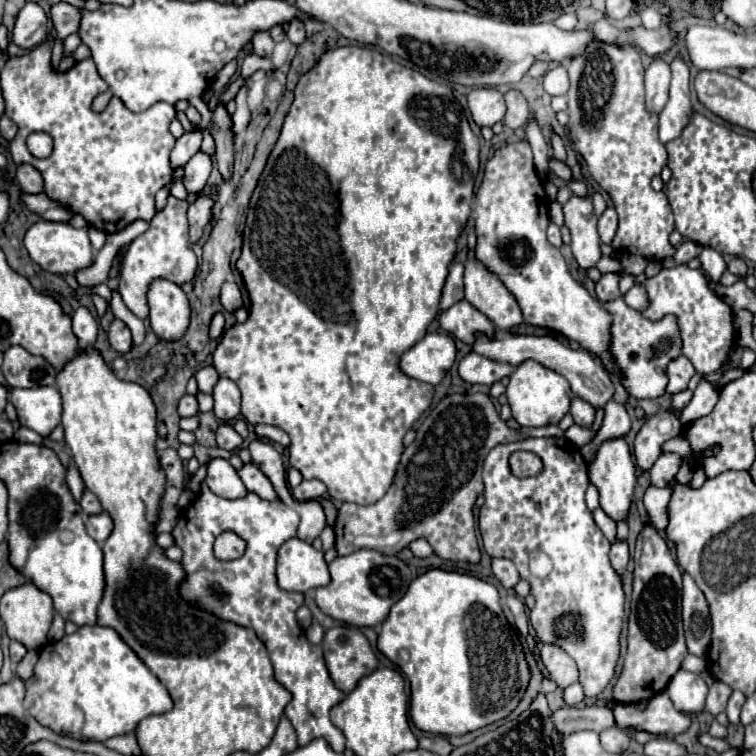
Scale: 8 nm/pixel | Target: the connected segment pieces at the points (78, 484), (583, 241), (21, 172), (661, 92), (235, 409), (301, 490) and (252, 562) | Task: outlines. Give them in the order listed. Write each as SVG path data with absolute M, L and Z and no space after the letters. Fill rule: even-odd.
M70 464L68 470L66 470L66 482L68 482L68 486L70 486L72 496L74 496L76 500L80 500L80 492L84 490L84 482L82 482L78 470L74 468L74 464Z
M572 196L564 204L564 222L570 228L572 234L572 254L580 268L588 270L598 264L602 252L600 252L600 238L596 232L596 216L592 212L592 200L590 196L578 198Z
M30 164L18 166L16 176L18 176L18 182L20 182L20 186L22 186L22 190L26 194L40 194L40 192L44 192L44 180L42 180L40 172L36 172L36 168L32 168Z
M656 58L646 70L646 108L654 114L660 114L668 102L670 88L670 66Z
M220 378L212 396L214 396L214 414L220 420L230 422L240 416L240 388L232 380Z
M302 480L302 484L292 490L292 496L296 500L318 500L324 494L326 494L326 486L320 480Z
M202 482L192 506L180 514L178 524L172 530L176 544L184 552L182 566L188 572L188 578L180 586L180 594L184 600L214 612L222 620L252 628L264 642L274 666L276 682L292 694L284 714L298 734L298 746L322 736L336 752L344 752L346 738L330 722L330 708L344 700L346 694L332 684L332 678L324 668L320 646L310 644L296 622L296 610L304 604L304 594L286 592L276 582L276 552L286 540L296 536L298 522L300 518L296 512L280 500L260 500L252 492L240 500L226 500L210 492ZM226 530L238 534L246 542L246 552L238 560L222 562L214 556L214 540Z

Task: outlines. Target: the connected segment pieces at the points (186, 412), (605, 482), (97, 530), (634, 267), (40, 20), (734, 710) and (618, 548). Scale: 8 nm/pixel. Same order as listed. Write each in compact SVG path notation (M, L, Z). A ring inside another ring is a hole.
M184 394L180 398L180 404L178 404L178 414L184 418L184 416L196 416L198 414L198 402L196 402L196 396L190 396L190 394Z
M624 438L608 440L604 444L604 454L596 458L596 470L590 470L590 482L598 488L600 508L614 522L626 520L636 486L636 474Z
M102 512L102 514L92 514L86 520L86 532L98 542L104 544L104 540L112 534L112 518Z
M622 256L622 266L628 274L642 274L646 268L648 260L644 256Z
M26 2L26 6L20 10L16 18L12 40L20 48L30 50L46 38L46 24L48 24L48 18L42 6L38 2Z
M740 690L732 692L732 696L728 700L728 706L726 706L726 714L728 714L730 724L738 724L740 722L740 708L742 708L744 700L746 700L746 696Z
M616 542L612 544L612 550L610 550L610 562L612 562L612 568L624 576L626 572L626 566L628 566L628 544L626 542Z

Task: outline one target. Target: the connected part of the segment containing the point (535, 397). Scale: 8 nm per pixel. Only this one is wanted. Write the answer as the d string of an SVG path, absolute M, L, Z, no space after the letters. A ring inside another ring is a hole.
M526 360L516 368L516 374L510 376L510 382L506 386L506 396L512 408L512 418L520 426L558 424L568 414L572 402L572 390L568 380L536 360Z

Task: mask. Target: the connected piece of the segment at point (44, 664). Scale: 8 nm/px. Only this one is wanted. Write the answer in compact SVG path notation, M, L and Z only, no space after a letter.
M80 626L74 634L64 636L58 642L50 642L40 650L40 658L34 666L34 676L30 680L26 680L26 698L24 698L24 708L46 728L52 728L56 734L62 736L72 736L78 740L94 740L94 742L104 742L112 736L120 736L120 734L130 734L134 732L136 724L150 714L164 714L172 708L172 698L168 696L168 692L164 692L164 686L160 684L160 680L156 680L156 676L152 676L152 672L148 672L146 664L120 640L120 636L116 636L116 632L112 632L112 628L100 628L100 626Z

